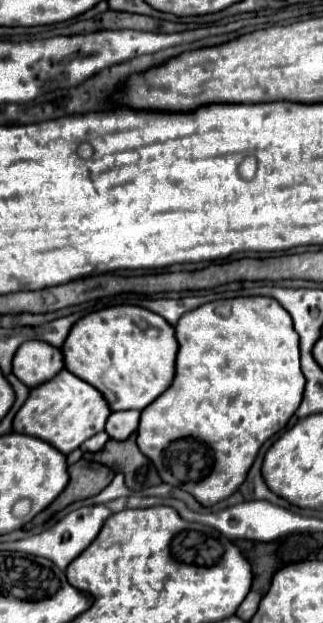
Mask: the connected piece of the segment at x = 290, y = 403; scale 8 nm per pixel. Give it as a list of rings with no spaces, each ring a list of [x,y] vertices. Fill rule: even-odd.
[[[235,297],[235,299],[217,299],[211,303],[205,303],[193,311],[185,313],[177,321],[175,335],[177,335],[177,343],[179,343],[175,379],[163,395],[159,395],[151,405],[147,405],[147,409],[143,409],[139,429],[137,429],[137,445],[139,445],[141,453],[153,461],[153,465],[157,467],[157,471],[165,483],[181,487],[183,491],[191,493],[203,507],[209,507],[209,505],[215,505],[215,503],[231,497],[241,487],[261,445],[269,437],[273,437],[277,431],[281,431],[287,425],[287,421],[291,419],[291,415],[295,413],[295,409],[299,407],[303,389],[305,389],[305,377],[299,367],[299,337],[291,325],[289,313],[271,297]]]

